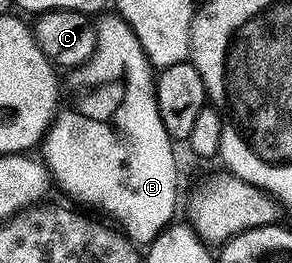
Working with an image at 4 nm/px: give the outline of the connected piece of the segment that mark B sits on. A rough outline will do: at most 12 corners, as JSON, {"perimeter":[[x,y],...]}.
{"perimeter":[[121,17],[96,21],[53,184],[148,247],[175,220],[176,145]]}

